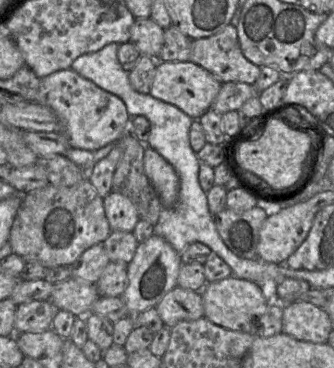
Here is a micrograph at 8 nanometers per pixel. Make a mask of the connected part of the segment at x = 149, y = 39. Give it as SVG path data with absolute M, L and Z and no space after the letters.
M151 18L135 19L130 28L130 42L142 55L158 59L163 46L164 29Z

